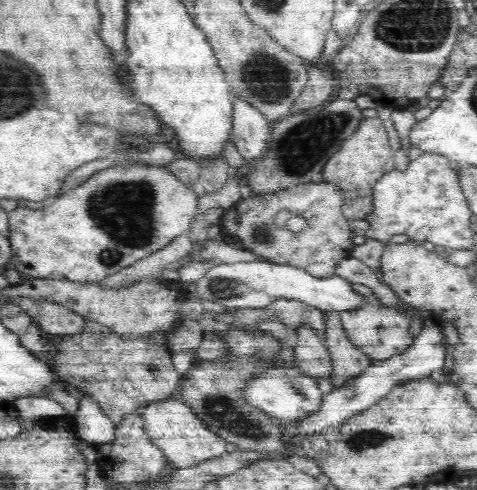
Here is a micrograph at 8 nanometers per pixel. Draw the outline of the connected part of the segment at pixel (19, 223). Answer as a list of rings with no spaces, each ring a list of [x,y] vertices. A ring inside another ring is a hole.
[[[122,164],[114,166],[106,166],[102,170],[98,170],[86,178],[76,188],[69,190],[67,193],[54,198],[54,201],[47,201],[40,210],[33,210],[24,206],[17,206],[14,210],[8,211],[9,220],[9,241],[13,252],[11,253],[10,266],[20,274],[32,276],[34,278],[50,278],[68,281],[94,282],[94,280],[102,281],[104,277],[116,274],[116,272],[134,264],[136,260],[148,256],[150,252],[160,250],[162,246],[168,244],[174,236],[178,236],[182,232],[188,230],[190,222],[192,222],[193,213],[197,210],[197,197],[194,191],[184,186],[174,175],[156,165],[146,164]]]

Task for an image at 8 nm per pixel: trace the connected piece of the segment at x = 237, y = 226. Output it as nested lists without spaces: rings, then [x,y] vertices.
[[[324,182],[304,183],[261,191],[258,195],[239,199],[230,208],[223,210],[218,225],[221,226],[223,238],[228,237],[231,244],[264,261],[299,266],[312,276],[328,277],[335,274],[335,268],[340,262],[351,256],[354,245],[351,240],[354,233],[350,220],[341,211],[342,205],[343,195],[338,186]]]

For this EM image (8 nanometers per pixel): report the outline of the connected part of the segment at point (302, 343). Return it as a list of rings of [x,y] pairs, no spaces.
[[[306,327],[297,330],[297,337],[296,368],[316,380],[330,378],[334,364],[323,339],[312,328]]]

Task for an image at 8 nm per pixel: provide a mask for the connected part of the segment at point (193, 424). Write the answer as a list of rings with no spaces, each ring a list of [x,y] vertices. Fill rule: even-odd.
[[[176,397],[147,403],[139,412],[141,420],[144,421],[146,437],[153,446],[156,446],[156,449],[160,449],[164,460],[172,469],[196,466],[199,462],[227,453],[227,443],[208,430],[198,417],[192,416],[192,412],[188,412],[186,406]]]

